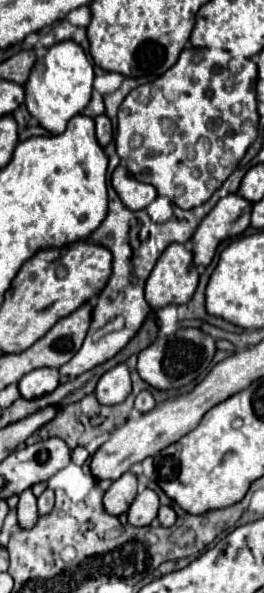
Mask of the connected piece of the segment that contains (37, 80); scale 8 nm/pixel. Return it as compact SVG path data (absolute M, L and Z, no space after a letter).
M63 41L47 49L45 57L31 69L31 75L25 83L25 105L27 111L39 121L43 129L53 135L65 131L71 117L81 113L91 99L93 81L95 78L94 66L85 55L85 51L75 45L75 41Z

